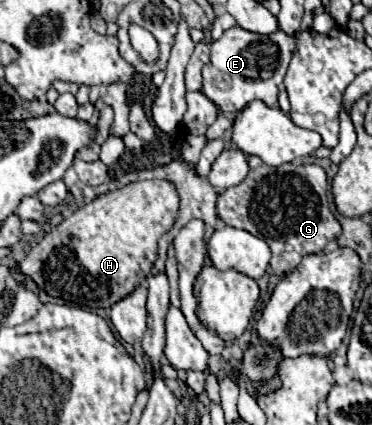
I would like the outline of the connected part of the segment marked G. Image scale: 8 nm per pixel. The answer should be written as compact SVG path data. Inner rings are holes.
M257 156L247 158L249 174L237 186L223 190L217 198L217 216L233 228L243 228L253 236L265 240L271 248L271 270L283 278L293 272L303 256L319 254L329 242L333 242L341 224L329 210L327 202L327 176L321 166L315 164L283 164L271 168L263 164ZM261 176L263 176L263 202L255 202L261 192Z

